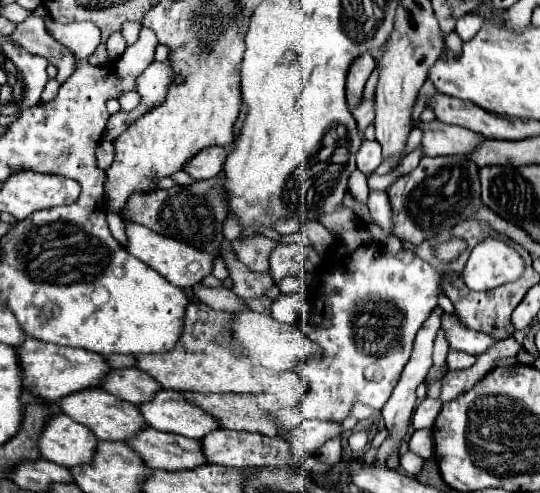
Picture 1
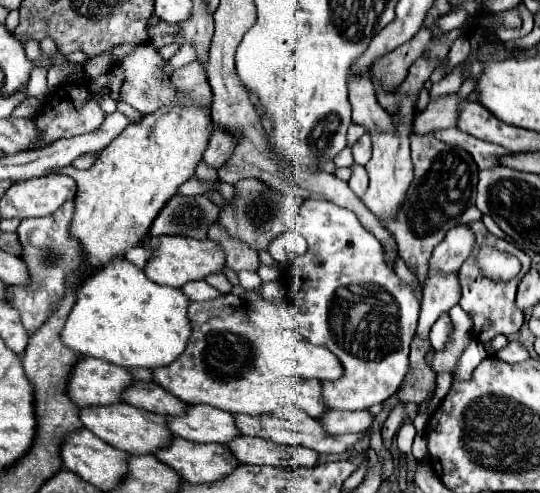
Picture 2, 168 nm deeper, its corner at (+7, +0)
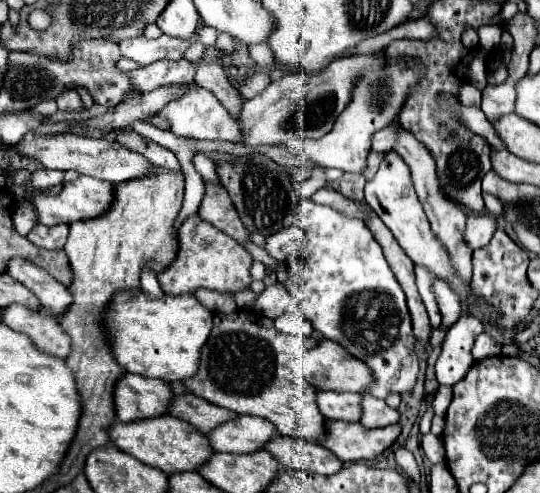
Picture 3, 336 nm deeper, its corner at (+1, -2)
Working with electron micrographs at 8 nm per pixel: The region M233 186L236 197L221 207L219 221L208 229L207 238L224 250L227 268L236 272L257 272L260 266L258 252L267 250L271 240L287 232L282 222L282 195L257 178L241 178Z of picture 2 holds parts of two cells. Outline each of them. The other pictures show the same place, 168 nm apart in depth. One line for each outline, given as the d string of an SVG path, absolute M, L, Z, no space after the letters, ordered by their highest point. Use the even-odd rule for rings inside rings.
M241 178L233 183L236 197L221 207L219 222L228 234L239 241L246 242L253 250L267 250L271 240L287 232L282 222L282 195L257 178Z
M217 221L211 225L207 232L207 238L211 238L225 252L227 268L239 271L257 272L260 266L257 250L253 250L246 242L233 238L228 231Z

